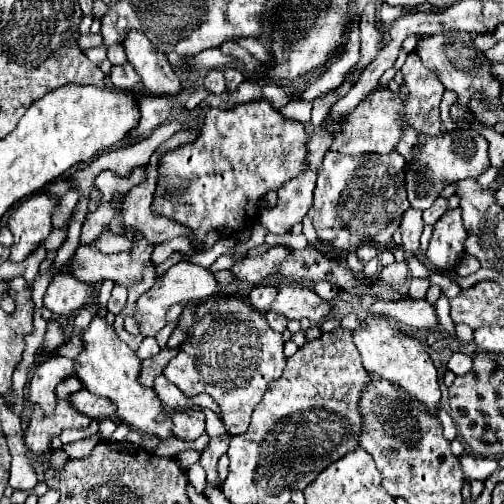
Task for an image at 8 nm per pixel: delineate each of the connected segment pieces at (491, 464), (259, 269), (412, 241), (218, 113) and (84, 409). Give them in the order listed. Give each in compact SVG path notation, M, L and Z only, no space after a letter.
M465 451L459 457L463 473L467 479L487 479L495 469L497 469L497 461L495 459L483 459L483 457L475 457L475 455L467 455Z
M271 247L269 251L265 251L263 255L257 257L245 257L241 261L237 261L229 271L233 273L233 277L237 281L243 283L251 283L257 285L261 283L265 277L273 275L275 265L279 265L285 257L287 257L287 249L285 247Z
M409 209L403 215L401 221L401 235L403 235L403 249L407 259L415 257L415 253L419 251L419 237L423 231L423 219L421 219L421 211L419 209Z
M269 101L241 103L231 109L207 109L203 115L201 135L195 143L181 145L163 153L159 159L159 177L151 211L185 225L195 235L193 249L201 251L207 233L215 231L223 237L237 235L251 227L259 217L261 199L269 191L277 191L283 183L307 169L307 133L297 121L283 117Z
M87 389L71 393L69 399L75 409L79 409L81 413L85 413L93 419L115 417L115 405L111 405L111 401L107 401L107 397L95 397L95 395L87 393Z

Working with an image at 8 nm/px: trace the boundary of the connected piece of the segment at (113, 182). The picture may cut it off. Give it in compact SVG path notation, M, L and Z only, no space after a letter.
M137 167L129 177L119 177L113 171L101 171L99 177L95 179L95 189L101 193L101 203L109 203L115 191L127 193L133 185L139 185L147 177L145 167Z

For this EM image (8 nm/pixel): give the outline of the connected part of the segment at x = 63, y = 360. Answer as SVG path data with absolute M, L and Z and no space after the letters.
M49 357L43 363L39 363L27 387L29 403L39 405L43 413L51 413L51 409L57 405L55 399L57 383L61 383L67 375L73 375L73 371L75 371L73 359L67 357Z

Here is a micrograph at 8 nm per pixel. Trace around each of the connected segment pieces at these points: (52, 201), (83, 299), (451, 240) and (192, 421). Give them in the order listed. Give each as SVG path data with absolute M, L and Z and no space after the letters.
M39 193L19 203L19 207L9 217L9 231L13 233L11 261L23 261L37 245L51 233L51 213L57 207L57 197Z
M61 273L49 283L43 307L47 307L55 315L71 315L73 311L85 307L91 301L93 291L93 285L81 283L75 277Z
M459 209L447 211L433 227L431 243L427 249L427 259L437 271L447 273L455 269L465 253L465 239L467 231L461 221Z
M185 411L175 413L171 417L171 423L175 429L175 437L181 441L195 441L205 433L205 415L203 411Z

